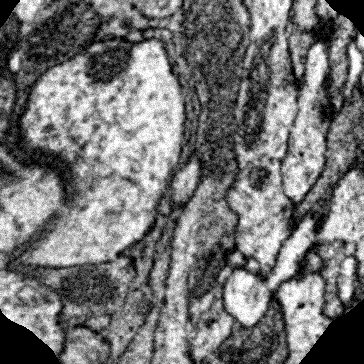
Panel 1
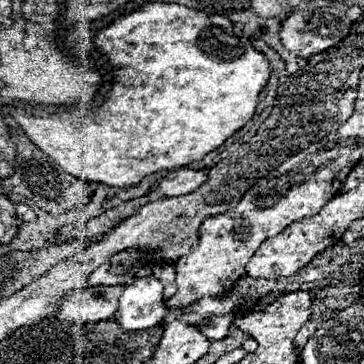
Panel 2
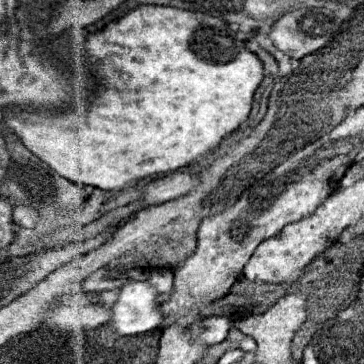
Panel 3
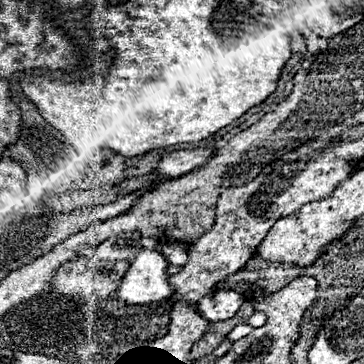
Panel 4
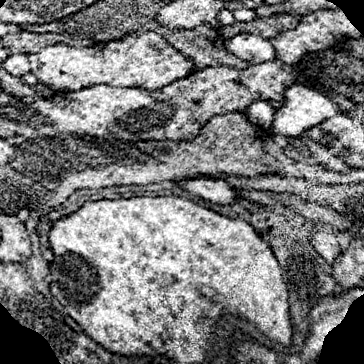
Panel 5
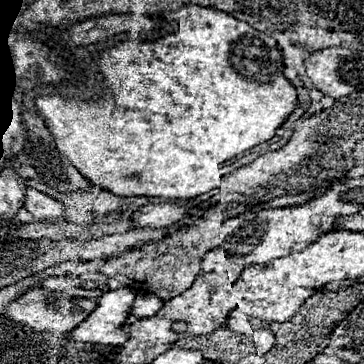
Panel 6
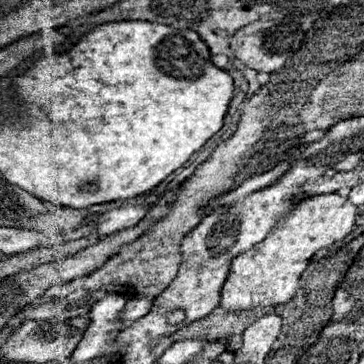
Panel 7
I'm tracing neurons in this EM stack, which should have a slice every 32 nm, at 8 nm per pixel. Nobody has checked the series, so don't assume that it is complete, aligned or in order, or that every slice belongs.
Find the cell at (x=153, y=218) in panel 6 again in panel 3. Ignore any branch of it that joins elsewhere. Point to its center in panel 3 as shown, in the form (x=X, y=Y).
(x=162, y=191)

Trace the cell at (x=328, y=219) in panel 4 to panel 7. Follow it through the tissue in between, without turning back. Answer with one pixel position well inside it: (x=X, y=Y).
(x=269, y=274)

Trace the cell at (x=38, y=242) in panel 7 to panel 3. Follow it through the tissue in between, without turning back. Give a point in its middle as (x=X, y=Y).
(x=24, y=217)

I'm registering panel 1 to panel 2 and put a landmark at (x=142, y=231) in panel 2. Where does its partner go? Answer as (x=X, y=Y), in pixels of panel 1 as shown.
(x=191, y=249)

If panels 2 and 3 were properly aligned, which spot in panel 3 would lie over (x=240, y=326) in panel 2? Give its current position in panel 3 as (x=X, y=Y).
(x=239, y=328)

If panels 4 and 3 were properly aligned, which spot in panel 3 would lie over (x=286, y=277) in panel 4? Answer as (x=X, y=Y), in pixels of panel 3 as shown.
(x=272, y=299)

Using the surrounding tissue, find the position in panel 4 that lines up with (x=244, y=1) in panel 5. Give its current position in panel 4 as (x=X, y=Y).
(x=247, y=341)

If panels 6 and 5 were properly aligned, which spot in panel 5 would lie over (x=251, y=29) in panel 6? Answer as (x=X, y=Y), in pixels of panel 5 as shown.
(x=68, y=311)

